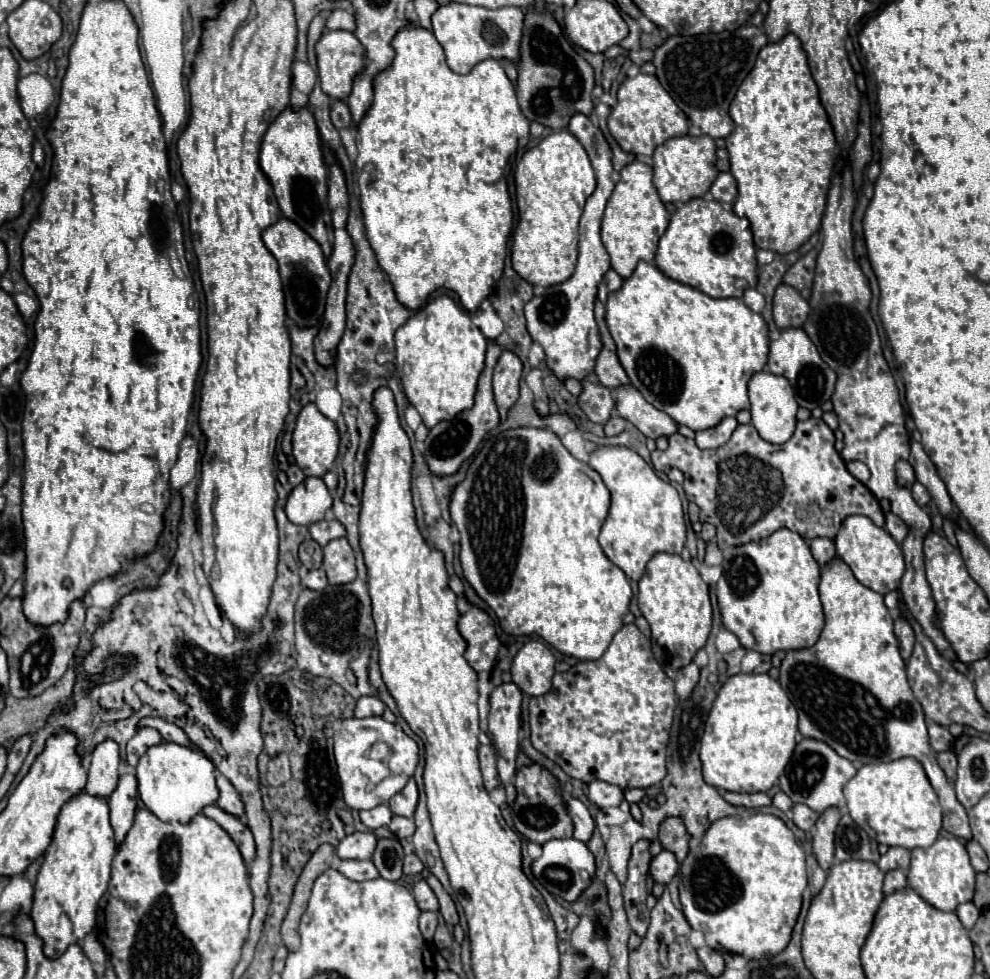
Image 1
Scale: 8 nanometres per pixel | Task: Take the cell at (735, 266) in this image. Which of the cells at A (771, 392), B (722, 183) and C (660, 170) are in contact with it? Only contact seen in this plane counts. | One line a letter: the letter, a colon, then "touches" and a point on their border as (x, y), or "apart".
A: apart
B: touches (717, 201)
C: touches (691, 199)

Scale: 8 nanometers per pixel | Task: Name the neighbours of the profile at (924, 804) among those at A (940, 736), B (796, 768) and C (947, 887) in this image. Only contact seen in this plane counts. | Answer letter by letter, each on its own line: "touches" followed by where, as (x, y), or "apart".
A: apart
B: touches (845, 785)
C: touches (926, 847)

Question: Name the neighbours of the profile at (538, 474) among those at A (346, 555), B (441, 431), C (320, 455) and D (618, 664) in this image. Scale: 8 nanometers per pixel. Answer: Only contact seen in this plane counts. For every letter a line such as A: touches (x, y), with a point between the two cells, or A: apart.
A: apart
B: touches (481, 442)
C: apart
D: touches (606, 648)

